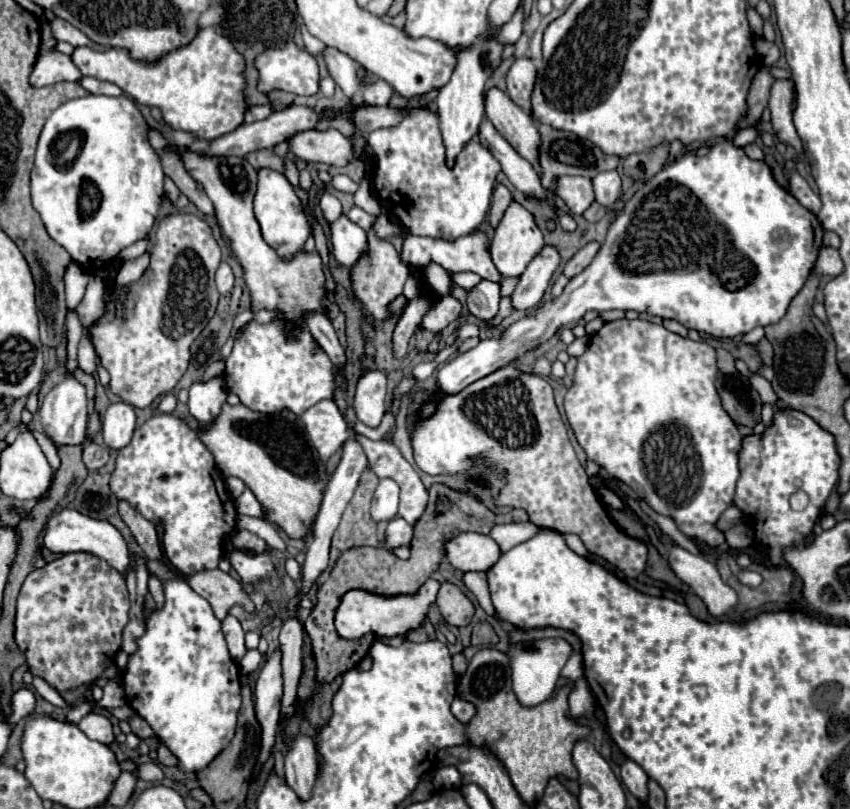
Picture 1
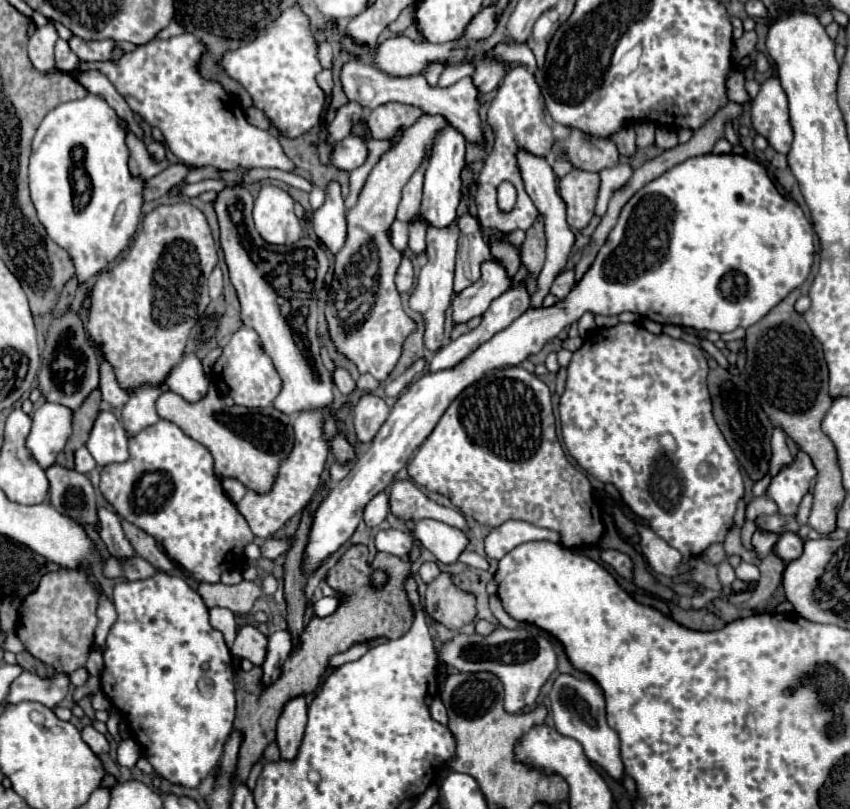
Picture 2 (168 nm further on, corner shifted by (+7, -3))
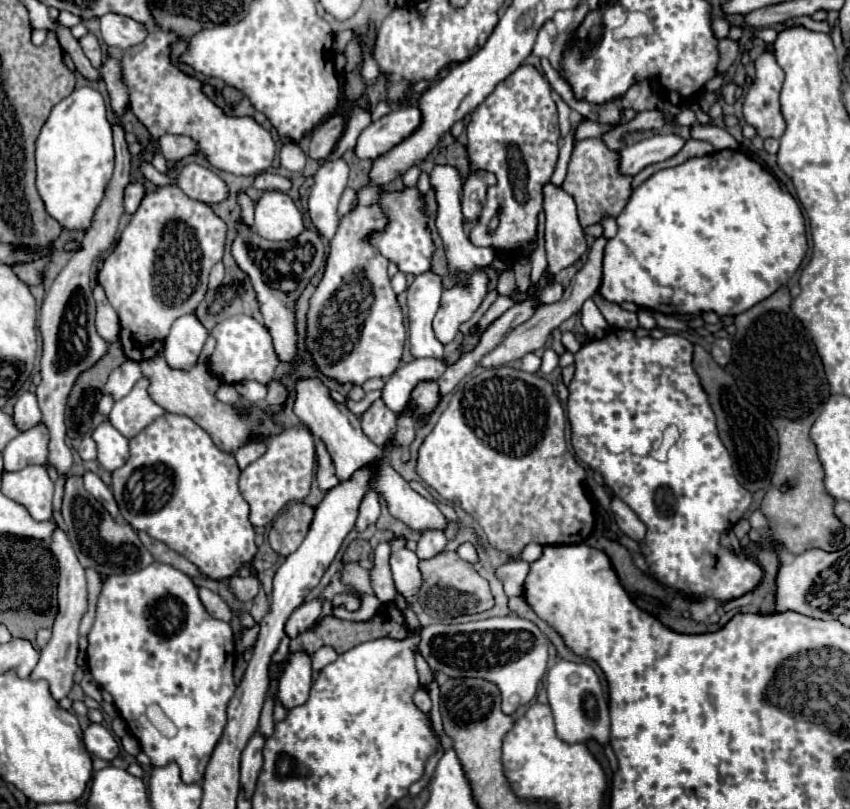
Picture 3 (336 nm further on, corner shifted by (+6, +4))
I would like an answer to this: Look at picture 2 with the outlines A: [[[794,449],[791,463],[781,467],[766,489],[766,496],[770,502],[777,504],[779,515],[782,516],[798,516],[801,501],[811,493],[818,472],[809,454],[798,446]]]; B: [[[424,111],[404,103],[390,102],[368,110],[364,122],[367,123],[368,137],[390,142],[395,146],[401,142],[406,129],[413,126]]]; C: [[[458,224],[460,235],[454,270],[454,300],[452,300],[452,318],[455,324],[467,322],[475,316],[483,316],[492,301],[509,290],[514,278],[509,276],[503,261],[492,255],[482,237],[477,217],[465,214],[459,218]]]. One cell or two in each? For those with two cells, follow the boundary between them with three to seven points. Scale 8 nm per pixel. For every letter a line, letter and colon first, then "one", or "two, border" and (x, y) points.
A: one
B: one
C: two, border (495, 258), (486, 260), (480, 266), (480, 276), (476, 281), (458, 294), (454, 294)

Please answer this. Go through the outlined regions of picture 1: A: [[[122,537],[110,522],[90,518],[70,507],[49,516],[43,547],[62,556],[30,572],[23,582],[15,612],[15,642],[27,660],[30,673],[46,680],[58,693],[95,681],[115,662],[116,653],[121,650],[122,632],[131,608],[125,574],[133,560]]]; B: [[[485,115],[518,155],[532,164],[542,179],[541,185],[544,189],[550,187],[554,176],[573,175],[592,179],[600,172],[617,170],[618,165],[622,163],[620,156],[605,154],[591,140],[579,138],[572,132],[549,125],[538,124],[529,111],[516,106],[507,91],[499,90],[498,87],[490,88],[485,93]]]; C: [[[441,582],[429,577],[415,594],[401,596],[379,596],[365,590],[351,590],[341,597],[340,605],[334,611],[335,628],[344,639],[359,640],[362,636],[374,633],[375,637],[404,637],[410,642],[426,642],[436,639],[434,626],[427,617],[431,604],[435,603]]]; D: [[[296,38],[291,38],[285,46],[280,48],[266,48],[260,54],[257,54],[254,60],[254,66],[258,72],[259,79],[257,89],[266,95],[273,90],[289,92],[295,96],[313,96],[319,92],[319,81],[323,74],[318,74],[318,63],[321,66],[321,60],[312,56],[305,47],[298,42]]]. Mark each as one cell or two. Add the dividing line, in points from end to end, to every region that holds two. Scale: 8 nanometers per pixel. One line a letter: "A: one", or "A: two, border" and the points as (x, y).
A: two, border (62, 555), (78, 551), (91, 553), (124, 574)
B: two, border (540, 125), (538, 127), (540, 144), (537, 150), (537, 161), (543, 171), (542, 178)
C: two, border (426, 616), (421, 624), (410, 629), (405, 634), (405, 637)
D: one

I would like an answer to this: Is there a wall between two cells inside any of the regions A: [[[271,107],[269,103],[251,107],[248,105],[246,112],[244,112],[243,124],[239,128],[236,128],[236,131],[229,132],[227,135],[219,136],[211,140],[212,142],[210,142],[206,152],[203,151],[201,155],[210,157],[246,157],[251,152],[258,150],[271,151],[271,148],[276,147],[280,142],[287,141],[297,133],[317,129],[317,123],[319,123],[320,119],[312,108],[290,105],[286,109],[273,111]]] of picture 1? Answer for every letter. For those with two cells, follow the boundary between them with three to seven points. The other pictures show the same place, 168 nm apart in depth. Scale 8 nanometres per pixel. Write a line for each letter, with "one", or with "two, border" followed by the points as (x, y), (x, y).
A: two, border (273, 111), (264, 119), (243, 124)

